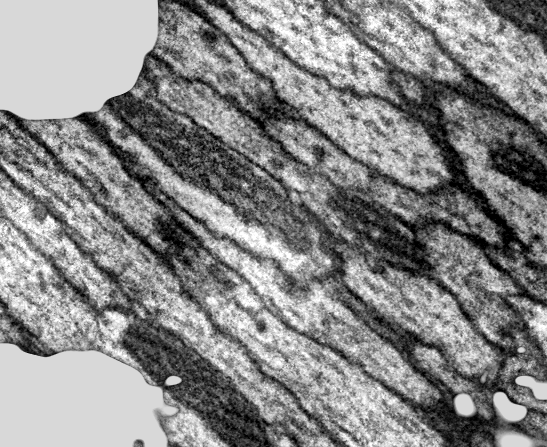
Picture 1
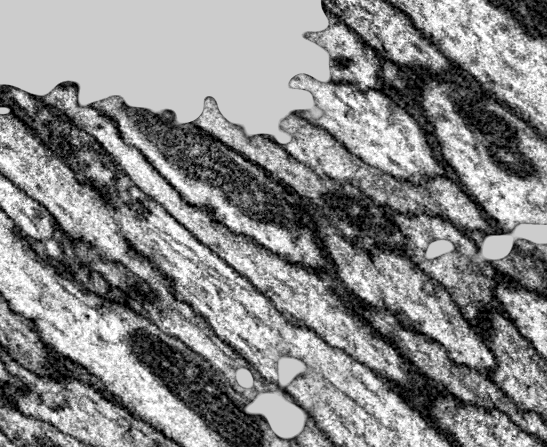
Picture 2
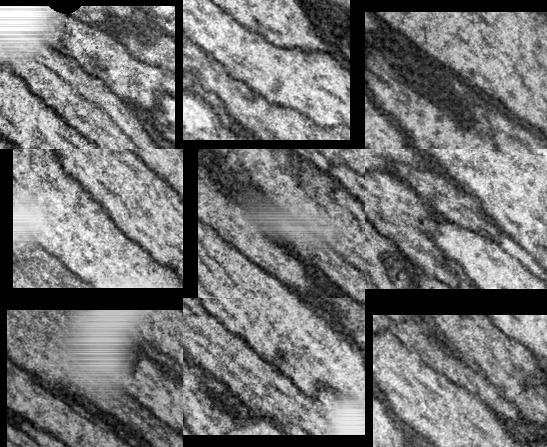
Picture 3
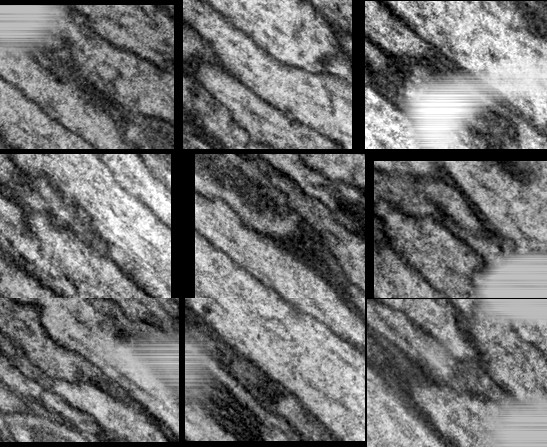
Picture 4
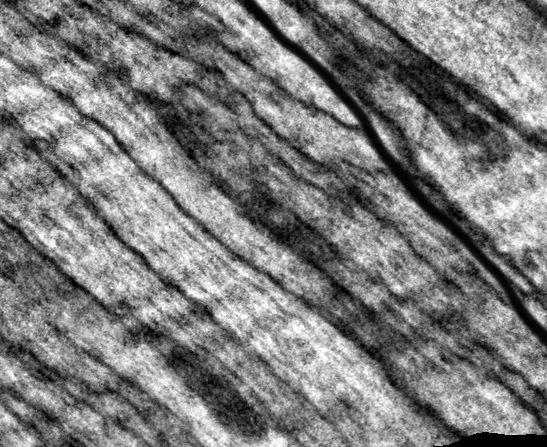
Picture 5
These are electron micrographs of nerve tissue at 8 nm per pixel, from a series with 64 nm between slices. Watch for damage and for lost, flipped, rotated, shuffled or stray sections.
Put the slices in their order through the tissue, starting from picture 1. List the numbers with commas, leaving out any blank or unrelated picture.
1, 2, 4, 5, 3

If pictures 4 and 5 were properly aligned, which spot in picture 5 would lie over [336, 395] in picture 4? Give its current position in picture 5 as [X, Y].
[341, 395]

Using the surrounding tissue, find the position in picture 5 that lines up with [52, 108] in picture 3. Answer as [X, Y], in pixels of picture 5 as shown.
[67, 96]

